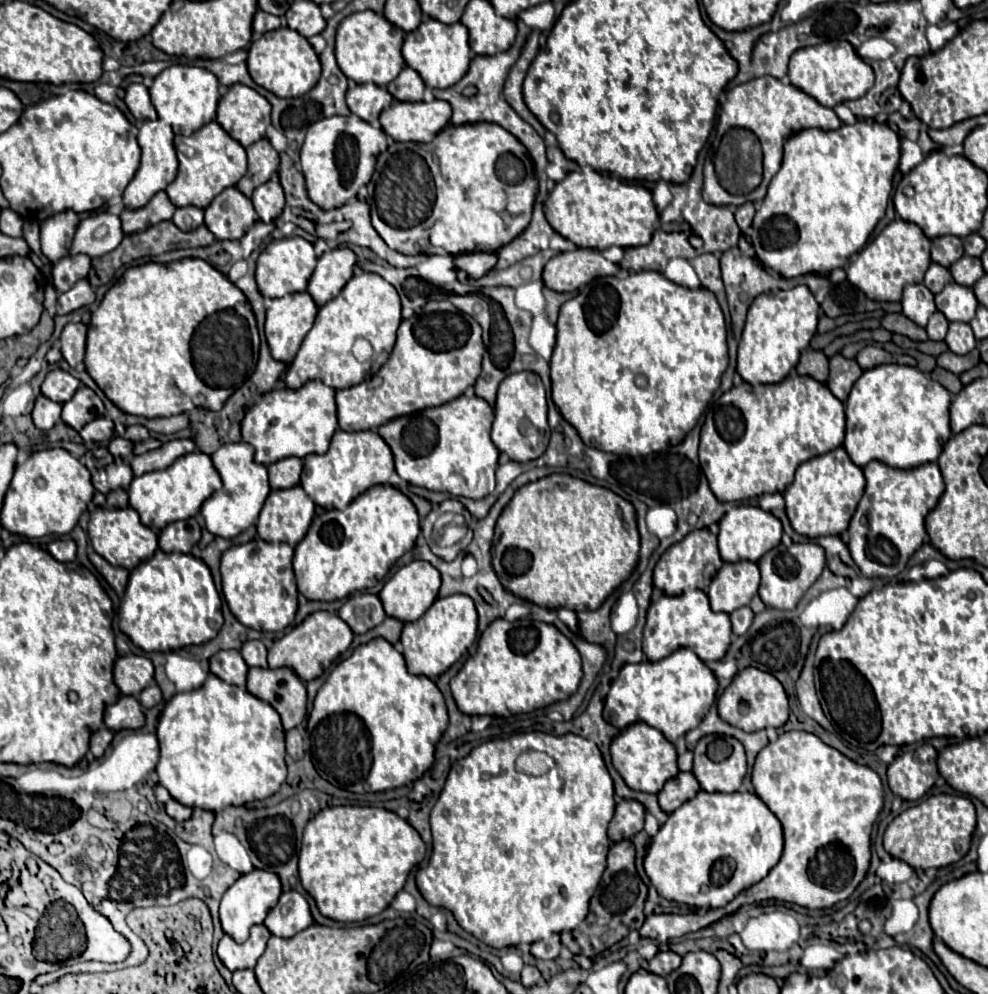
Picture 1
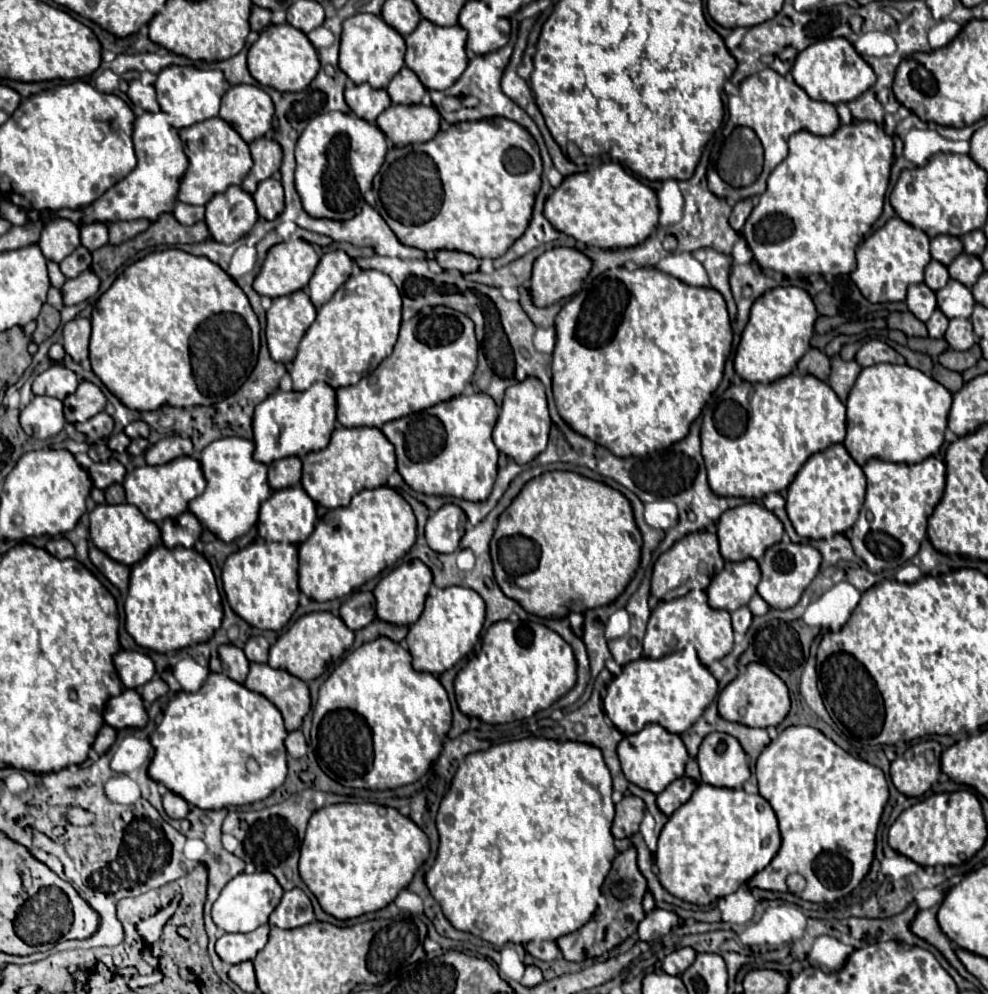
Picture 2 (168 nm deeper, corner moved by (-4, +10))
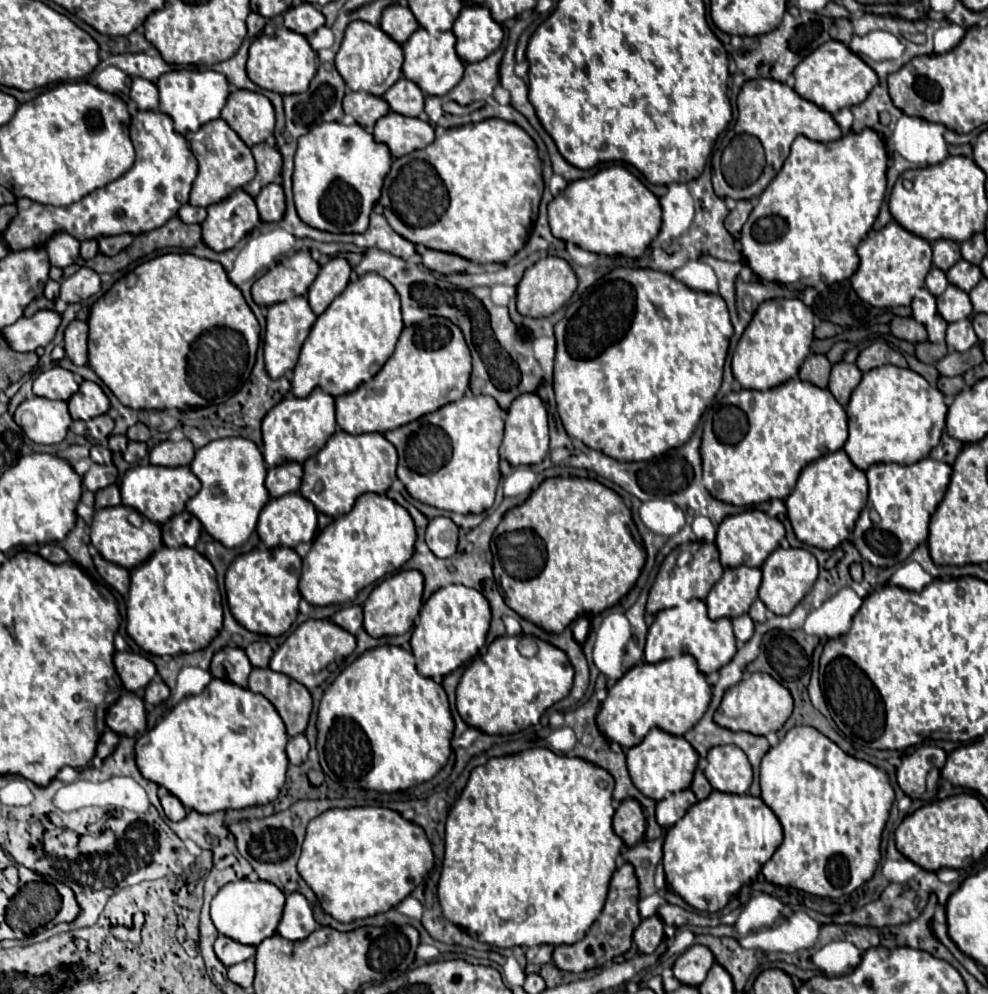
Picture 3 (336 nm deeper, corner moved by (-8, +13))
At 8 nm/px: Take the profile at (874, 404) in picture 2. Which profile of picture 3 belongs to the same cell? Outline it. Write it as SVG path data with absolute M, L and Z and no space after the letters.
M885 364L863 374L859 386L853 390L851 400L847 404L847 416L849 416L849 438L843 448L859 470L867 470L869 466L879 464L879 462L915 464L927 458L929 452L939 444L941 434L945 430L947 404L945 404L945 396L941 394L941 390L931 386L921 374L913 372L911 368Z

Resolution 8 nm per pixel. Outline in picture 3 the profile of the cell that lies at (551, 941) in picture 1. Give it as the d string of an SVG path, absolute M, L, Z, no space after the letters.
M541 945L539 948L526 949L525 955L528 962L536 964L546 964L551 961L554 947L551 945Z

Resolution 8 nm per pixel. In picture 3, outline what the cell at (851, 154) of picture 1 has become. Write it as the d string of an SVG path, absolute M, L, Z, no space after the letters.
M871 128L847 132L833 142L815 142L807 136L797 136L791 144L789 158L759 196L759 202L741 230L741 254L751 270L763 280L777 280L781 284L803 282L805 286L833 284L853 276L859 266L857 244L871 230L885 198L887 160L885 140Z

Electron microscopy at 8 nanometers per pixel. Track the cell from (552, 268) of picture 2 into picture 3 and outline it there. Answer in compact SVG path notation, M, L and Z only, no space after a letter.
M545 256L539 262L535 262L531 268L525 270L521 282L517 284L517 310L525 316L533 318L543 318L559 310L575 292L579 280L573 268L569 266L567 260L559 256Z

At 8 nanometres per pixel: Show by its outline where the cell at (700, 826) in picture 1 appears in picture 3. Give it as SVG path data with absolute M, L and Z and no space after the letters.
M713 790L667 830L663 842L663 866L667 884L689 906L717 912L743 884L753 882L763 864L783 842L783 830L773 810L751 794L727 794Z

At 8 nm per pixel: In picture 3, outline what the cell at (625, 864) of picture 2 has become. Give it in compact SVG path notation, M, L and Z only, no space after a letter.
M623 862L615 870L613 878L611 878L611 886L609 886L609 896L607 896L605 908L599 914L597 922L591 926L589 934L583 940L571 944L571 946L561 944L561 946L555 948L553 962L557 964L557 968L569 970L569 972L583 972L583 970L591 970L595 966L601 966L607 960L613 960L615 956L625 954L631 948L633 932L635 932L635 928L641 922L637 902L639 902L639 880L635 876L633 866L629 862Z

